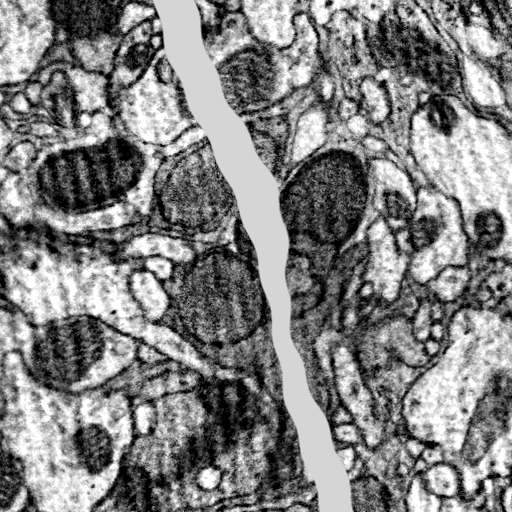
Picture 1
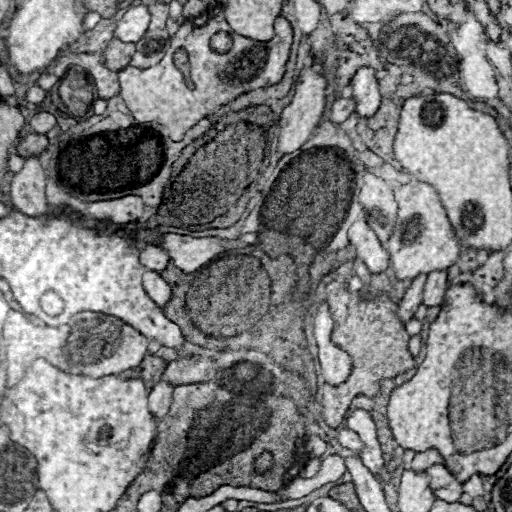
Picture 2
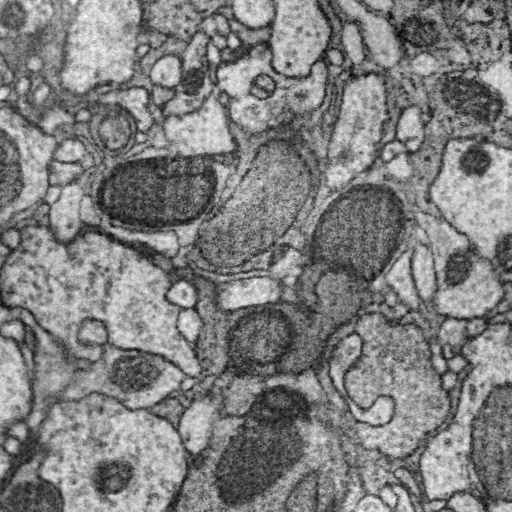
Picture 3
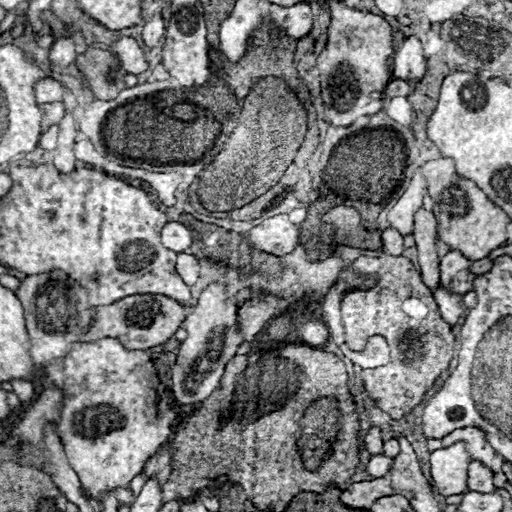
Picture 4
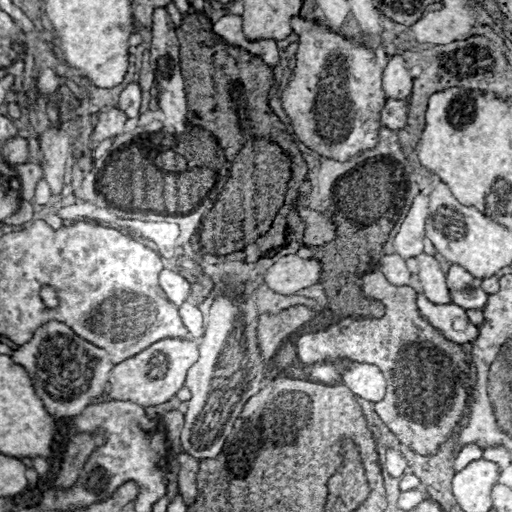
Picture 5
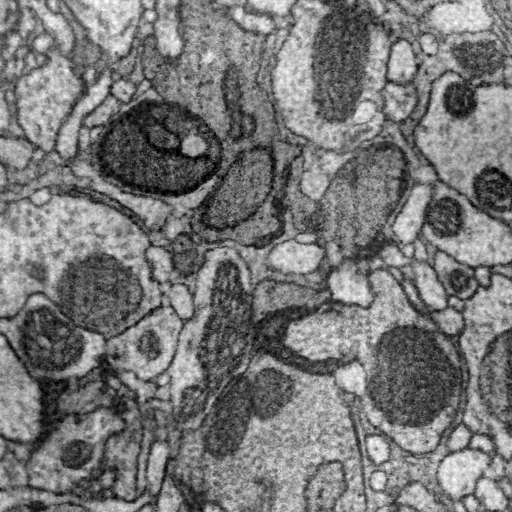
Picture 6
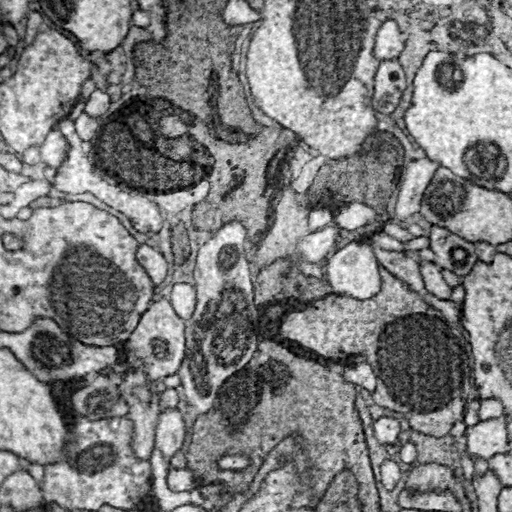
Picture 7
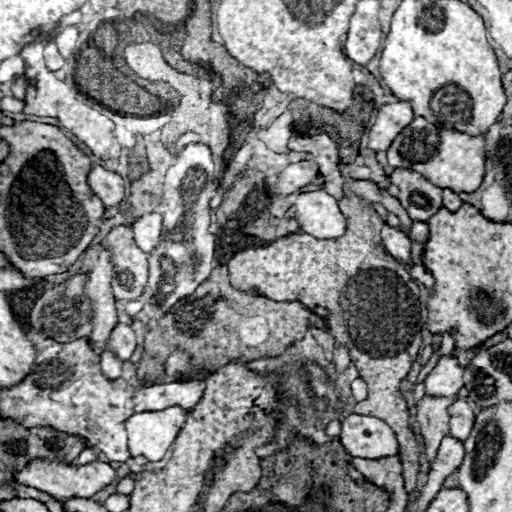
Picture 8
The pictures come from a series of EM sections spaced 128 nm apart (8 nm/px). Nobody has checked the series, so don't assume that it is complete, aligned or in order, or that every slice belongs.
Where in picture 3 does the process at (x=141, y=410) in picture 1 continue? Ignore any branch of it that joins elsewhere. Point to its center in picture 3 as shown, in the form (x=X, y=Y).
(x=196, y=428)

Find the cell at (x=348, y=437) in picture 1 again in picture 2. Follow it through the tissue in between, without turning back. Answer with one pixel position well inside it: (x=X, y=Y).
(x=349, y=440)

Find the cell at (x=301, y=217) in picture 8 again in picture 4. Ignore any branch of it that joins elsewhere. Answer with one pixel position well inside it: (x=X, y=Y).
(x=451, y=307)

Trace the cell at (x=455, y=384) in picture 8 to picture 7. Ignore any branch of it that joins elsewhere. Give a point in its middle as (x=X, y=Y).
(x=489, y=437)

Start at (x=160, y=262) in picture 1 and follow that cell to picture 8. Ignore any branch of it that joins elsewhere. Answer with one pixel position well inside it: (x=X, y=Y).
(x=110, y=187)

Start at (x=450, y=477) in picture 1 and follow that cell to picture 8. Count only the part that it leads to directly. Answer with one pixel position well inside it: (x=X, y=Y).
(x=462, y=418)

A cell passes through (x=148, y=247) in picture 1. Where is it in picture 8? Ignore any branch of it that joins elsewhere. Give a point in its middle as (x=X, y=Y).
(x=298, y=176)

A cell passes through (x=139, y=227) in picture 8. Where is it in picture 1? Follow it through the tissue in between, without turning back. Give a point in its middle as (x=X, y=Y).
(x=148, y=289)

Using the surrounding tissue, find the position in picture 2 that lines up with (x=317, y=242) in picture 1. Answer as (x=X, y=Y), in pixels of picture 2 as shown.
(x=295, y=248)

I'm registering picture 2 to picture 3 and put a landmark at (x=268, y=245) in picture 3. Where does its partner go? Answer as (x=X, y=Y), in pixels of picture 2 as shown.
(x=234, y=201)

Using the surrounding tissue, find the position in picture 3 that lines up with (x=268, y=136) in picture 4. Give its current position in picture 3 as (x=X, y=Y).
(x=274, y=191)

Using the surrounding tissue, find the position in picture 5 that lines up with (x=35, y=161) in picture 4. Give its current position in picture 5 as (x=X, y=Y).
(x=28, y=227)

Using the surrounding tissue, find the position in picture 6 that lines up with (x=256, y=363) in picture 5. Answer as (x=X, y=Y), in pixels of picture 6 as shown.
(x=240, y=348)

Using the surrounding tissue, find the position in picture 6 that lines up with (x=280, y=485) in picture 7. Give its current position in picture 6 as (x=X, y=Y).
(x=268, y=489)

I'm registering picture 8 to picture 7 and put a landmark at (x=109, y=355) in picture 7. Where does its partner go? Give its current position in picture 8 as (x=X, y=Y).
(x=63, y=278)

